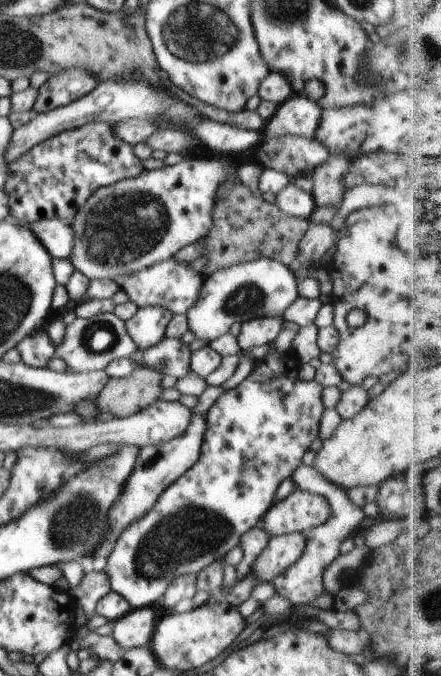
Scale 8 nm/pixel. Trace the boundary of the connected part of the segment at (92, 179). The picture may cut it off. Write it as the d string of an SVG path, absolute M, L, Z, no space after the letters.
M97 121L88 122L74 130L58 132L9 164L3 190L8 196L9 212L14 222L24 226L43 219L59 219L70 223L76 212L86 204L86 200L96 190L122 180L141 176L146 169L142 160L135 156L134 146L116 136L112 128L114 128L114 123Z

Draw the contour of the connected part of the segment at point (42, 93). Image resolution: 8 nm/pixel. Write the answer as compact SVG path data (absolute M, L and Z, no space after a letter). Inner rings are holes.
M88 68L60 70L40 86L32 112L38 115L67 106L87 96L97 86L96 82L98 76L94 76L94 72Z

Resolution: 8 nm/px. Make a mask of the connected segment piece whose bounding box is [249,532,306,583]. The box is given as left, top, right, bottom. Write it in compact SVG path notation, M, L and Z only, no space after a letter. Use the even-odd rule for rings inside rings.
M305 533L273 536L268 545L252 564L250 574L261 583L269 583L291 568L305 552Z

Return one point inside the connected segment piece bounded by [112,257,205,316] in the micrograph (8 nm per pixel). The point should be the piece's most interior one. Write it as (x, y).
(170, 284)

